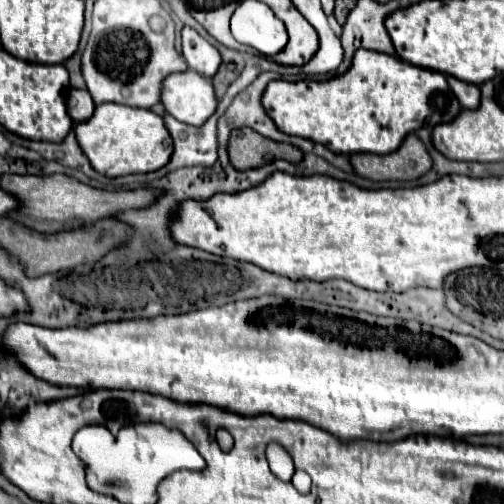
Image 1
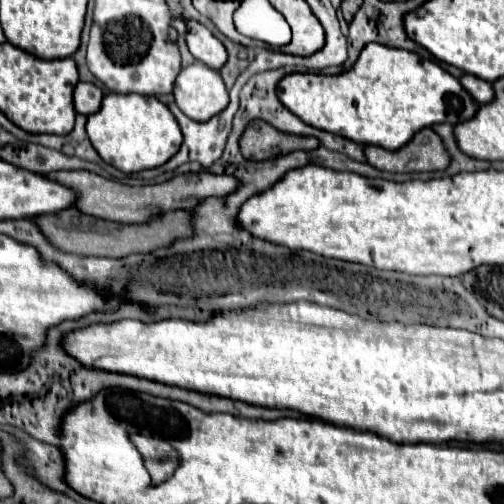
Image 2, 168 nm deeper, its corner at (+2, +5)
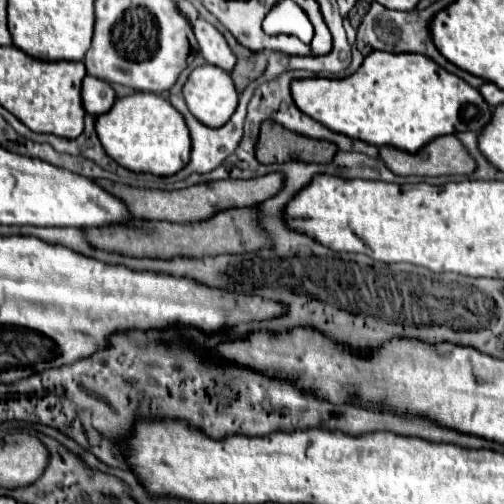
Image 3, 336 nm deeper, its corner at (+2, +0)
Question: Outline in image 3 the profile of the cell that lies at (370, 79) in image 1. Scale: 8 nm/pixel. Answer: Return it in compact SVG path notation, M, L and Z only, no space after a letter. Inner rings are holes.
M373 51L365 57L363 65L347 79L295 79L291 83L291 97L297 109L329 131L343 133L351 139L359 139L377 147L391 145L407 153L415 153L425 141L459 131L481 131L491 119L491 107L485 103L481 93L467 85L457 75L441 69L429 57L417 53L385 53Z

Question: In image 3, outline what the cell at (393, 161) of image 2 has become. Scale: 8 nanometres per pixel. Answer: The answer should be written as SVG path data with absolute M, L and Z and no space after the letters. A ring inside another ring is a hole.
M443 135L429 141L417 153L405 153L395 147L381 147L379 157L387 165L387 169L395 175L423 175L423 177L437 177L437 175L469 175L473 173L475 161L465 153L465 147L457 141L455 135Z

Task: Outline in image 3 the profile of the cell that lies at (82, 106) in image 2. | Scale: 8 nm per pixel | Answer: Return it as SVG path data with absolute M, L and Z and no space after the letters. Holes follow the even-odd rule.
M85 77L83 79L83 89L81 89L81 101L83 101L83 109L97 117L103 115L105 111L109 111L115 103L115 93L111 89L109 83L97 79L97 77Z

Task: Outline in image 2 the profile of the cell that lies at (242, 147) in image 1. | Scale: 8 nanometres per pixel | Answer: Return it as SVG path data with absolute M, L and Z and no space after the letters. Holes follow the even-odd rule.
M253 120L243 136L241 136L241 152L249 160L269 160L275 158L277 154L289 154L295 150L313 150L321 142L311 136L295 136L295 134L285 134L277 132L271 124L265 124L263 120Z

